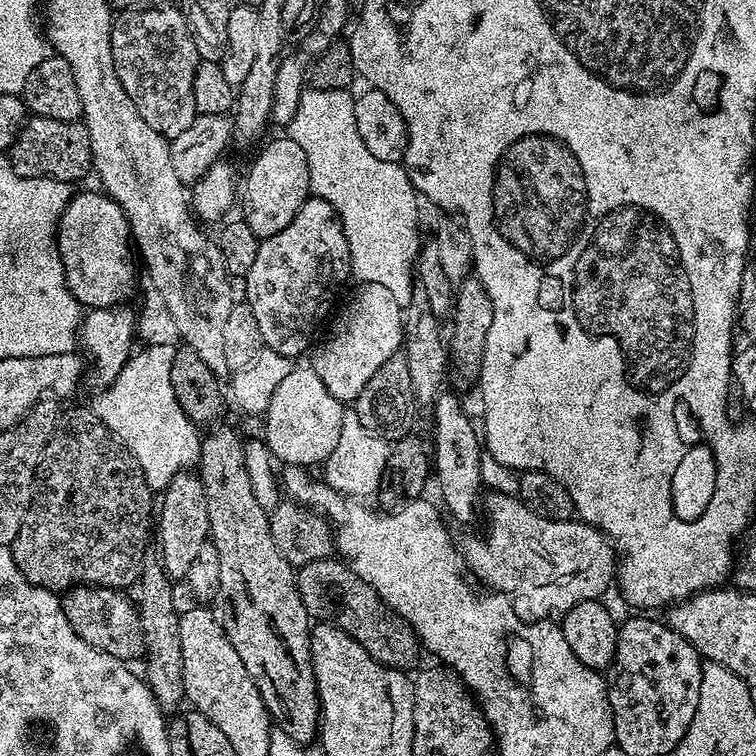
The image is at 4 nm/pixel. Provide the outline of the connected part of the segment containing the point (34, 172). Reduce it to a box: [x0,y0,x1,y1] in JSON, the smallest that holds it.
[10,116,94,182]

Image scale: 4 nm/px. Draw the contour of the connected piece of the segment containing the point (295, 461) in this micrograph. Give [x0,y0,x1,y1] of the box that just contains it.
[262,366,346,466]

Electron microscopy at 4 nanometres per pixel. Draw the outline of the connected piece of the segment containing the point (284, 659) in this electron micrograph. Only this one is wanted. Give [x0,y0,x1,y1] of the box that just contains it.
[198,427,320,745]

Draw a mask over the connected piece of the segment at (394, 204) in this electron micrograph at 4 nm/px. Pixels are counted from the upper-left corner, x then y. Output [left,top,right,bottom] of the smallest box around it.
[286,86,422,306]

